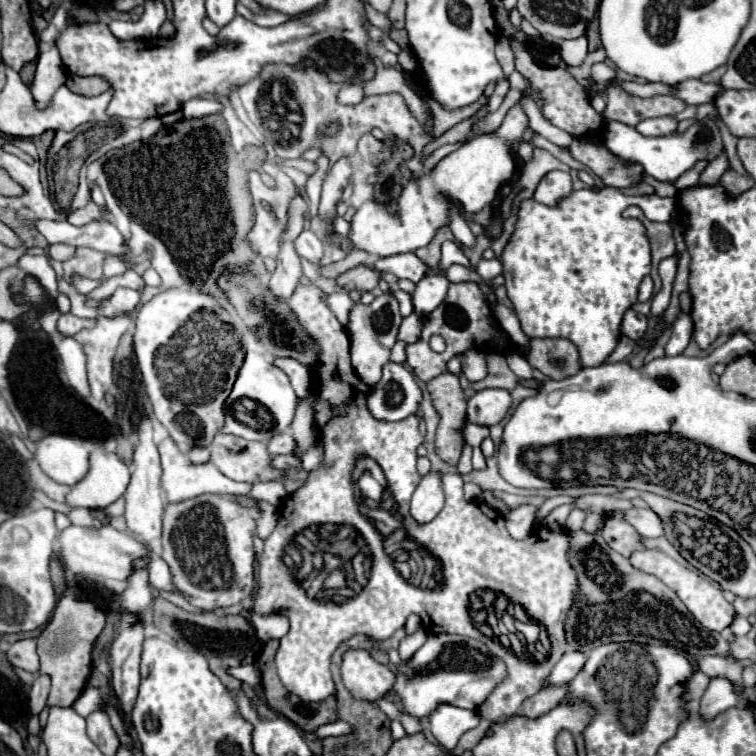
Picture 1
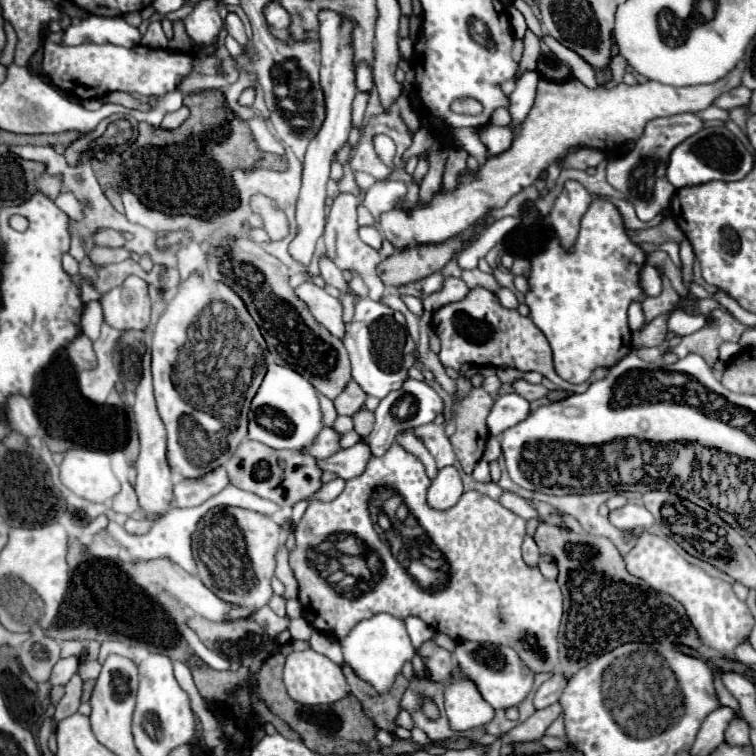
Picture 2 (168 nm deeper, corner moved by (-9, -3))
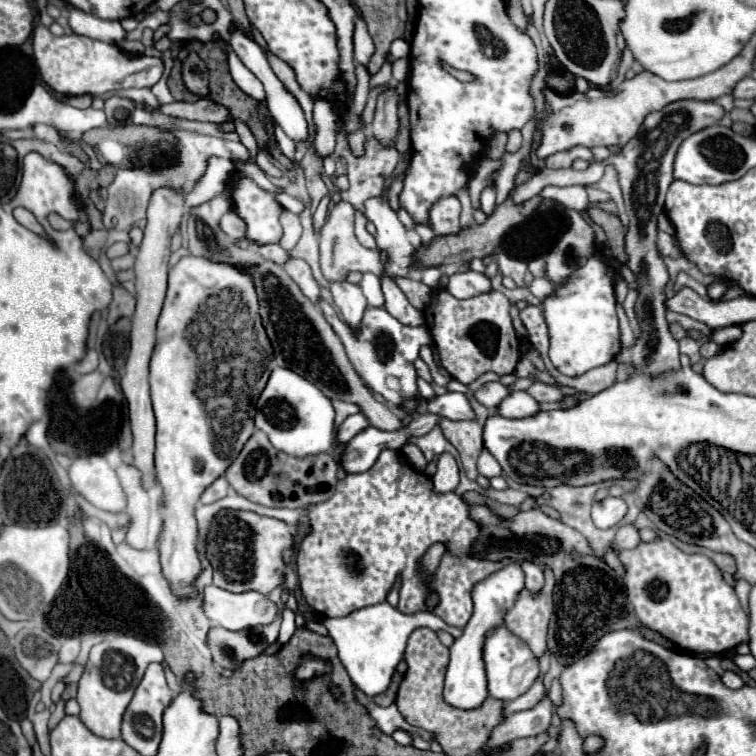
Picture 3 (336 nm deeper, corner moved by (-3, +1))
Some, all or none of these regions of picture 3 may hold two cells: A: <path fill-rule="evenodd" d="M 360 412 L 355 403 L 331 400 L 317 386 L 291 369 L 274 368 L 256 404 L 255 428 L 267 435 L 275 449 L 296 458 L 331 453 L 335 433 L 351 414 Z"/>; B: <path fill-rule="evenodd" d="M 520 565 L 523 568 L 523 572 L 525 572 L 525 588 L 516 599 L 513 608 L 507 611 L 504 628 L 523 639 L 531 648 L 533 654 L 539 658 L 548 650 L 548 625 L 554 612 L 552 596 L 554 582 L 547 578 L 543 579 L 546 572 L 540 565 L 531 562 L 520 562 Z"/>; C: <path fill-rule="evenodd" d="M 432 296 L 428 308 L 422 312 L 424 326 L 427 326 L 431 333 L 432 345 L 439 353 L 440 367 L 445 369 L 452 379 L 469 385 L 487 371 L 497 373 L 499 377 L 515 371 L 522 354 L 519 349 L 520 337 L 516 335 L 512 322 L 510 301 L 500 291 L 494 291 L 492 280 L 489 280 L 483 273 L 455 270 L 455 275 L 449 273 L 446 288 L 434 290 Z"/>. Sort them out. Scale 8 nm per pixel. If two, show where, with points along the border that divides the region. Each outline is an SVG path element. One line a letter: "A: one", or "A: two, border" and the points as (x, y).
A: two, border (332, 400), (332, 406), (335, 411), (333, 421), (333, 430), (335, 432)
B: two, border (547, 579), (536, 596), (524, 588)
C: two, border (446, 287), (455, 297), (462, 299), (493, 290)

